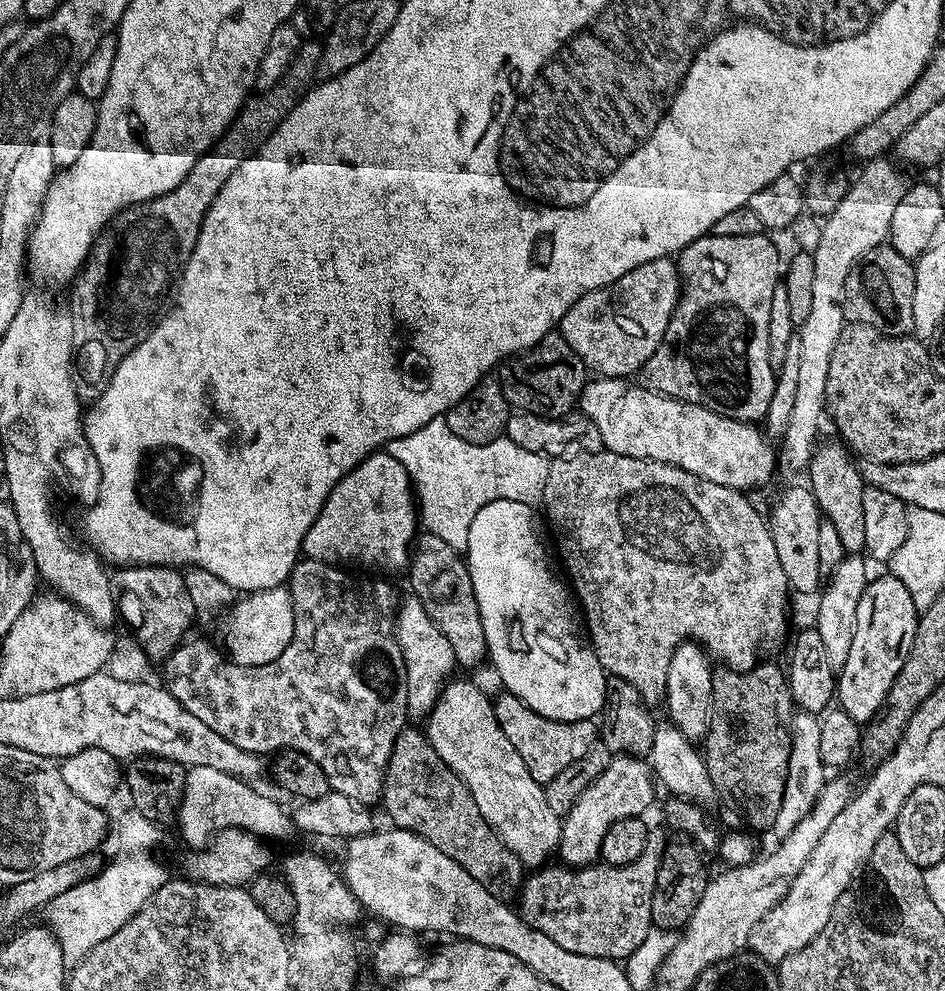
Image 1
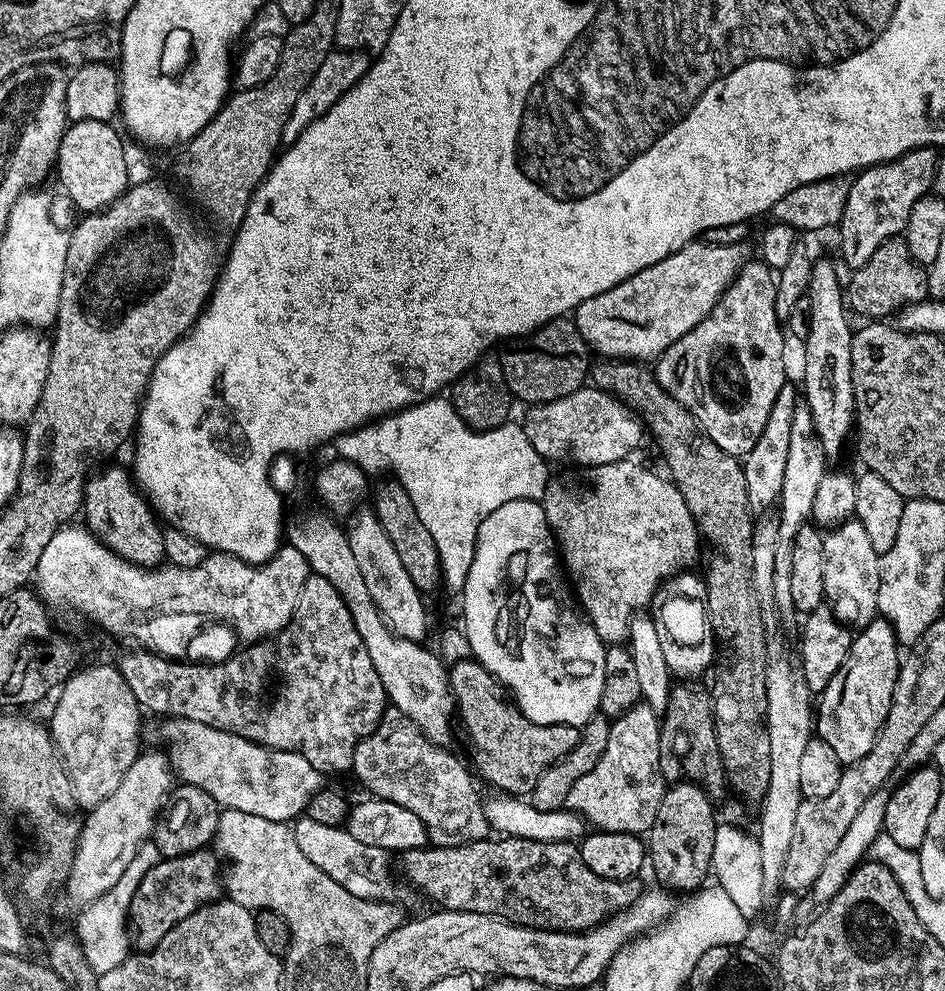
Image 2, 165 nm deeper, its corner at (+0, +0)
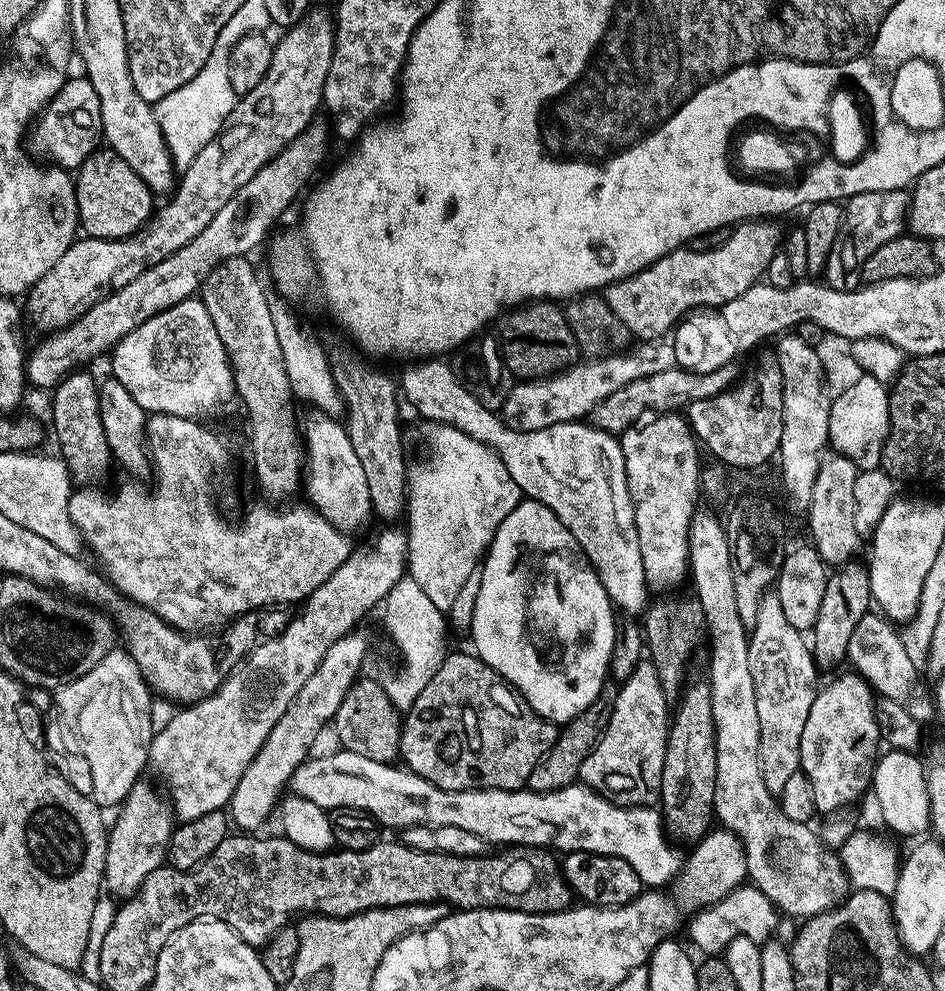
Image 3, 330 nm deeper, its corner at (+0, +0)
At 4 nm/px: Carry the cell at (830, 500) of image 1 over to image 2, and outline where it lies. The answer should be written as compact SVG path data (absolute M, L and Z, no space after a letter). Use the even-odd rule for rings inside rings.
M820 258L813 259L812 273L810 274L809 286L808 286L806 295L807 295L808 301L810 302L810 334L808 336L803 337L803 340L802 340L802 344L804 344L804 388L802 386L802 400L803 400L803 403L808 406L809 412L813 416L813 430L816 432L817 441L821 444L821 448L824 451L825 456L827 456L827 459L829 461L834 462L834 460L838 459L839 456L843 454L844 443L846 443L847 440L849 443L850 437L853 435L854 425L856 422L856 399L854 398L854 382L852 381L852 367L850 366L850 346L852 345L852 334L853 334L854 328L853 328L853 325L851 326L848 325L848 316L850 317L850 312L849 312L849 309L846 307L846 292L845 292L845 289L842 287L842 280L840 284L840 276L838 273L836 273L836 268L834 265L831 264L830 261L820 260Z

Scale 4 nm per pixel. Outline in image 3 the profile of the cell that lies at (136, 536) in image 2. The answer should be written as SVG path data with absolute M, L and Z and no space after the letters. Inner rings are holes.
M73 370L51 389L52 396L52 428L56 431L56 444L58 455L68 467L68 474L73 481L80 486L92 486L108 472L108 467L113 467L114 457L110 446L106 442L106 430L102 430L102 418L100 417L100 391L97 377L92 377L88 370Z

